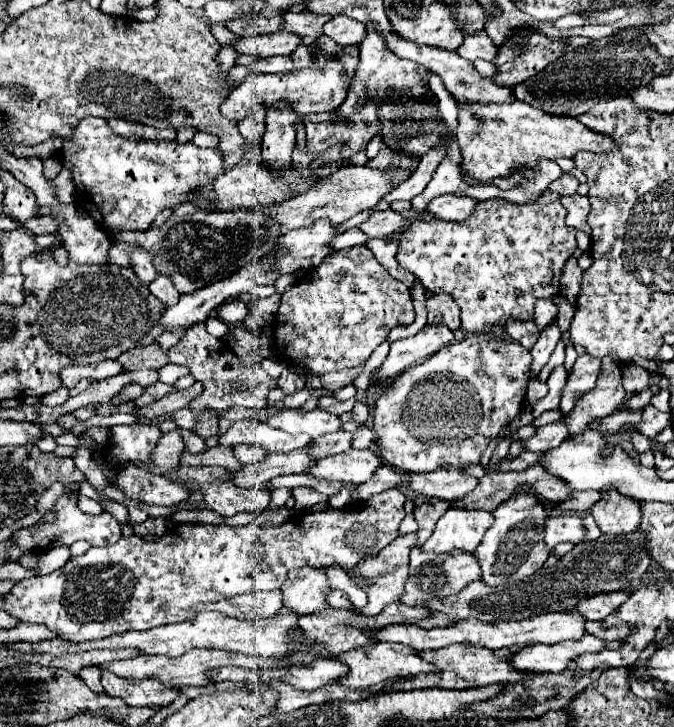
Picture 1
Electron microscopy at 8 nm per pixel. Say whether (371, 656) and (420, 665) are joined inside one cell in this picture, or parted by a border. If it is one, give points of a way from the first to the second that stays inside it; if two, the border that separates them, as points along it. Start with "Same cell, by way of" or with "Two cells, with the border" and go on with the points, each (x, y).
Same cell, by way of (395, 663)

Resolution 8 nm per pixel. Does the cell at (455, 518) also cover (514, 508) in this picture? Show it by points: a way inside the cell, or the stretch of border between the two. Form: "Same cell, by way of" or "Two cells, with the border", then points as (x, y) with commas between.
Two cells, with the border (473, 552), (481, 544), (482, 538), (485, 536), (485, 533), (491, 528), (491, 525), (493, 525), (493, 512)

